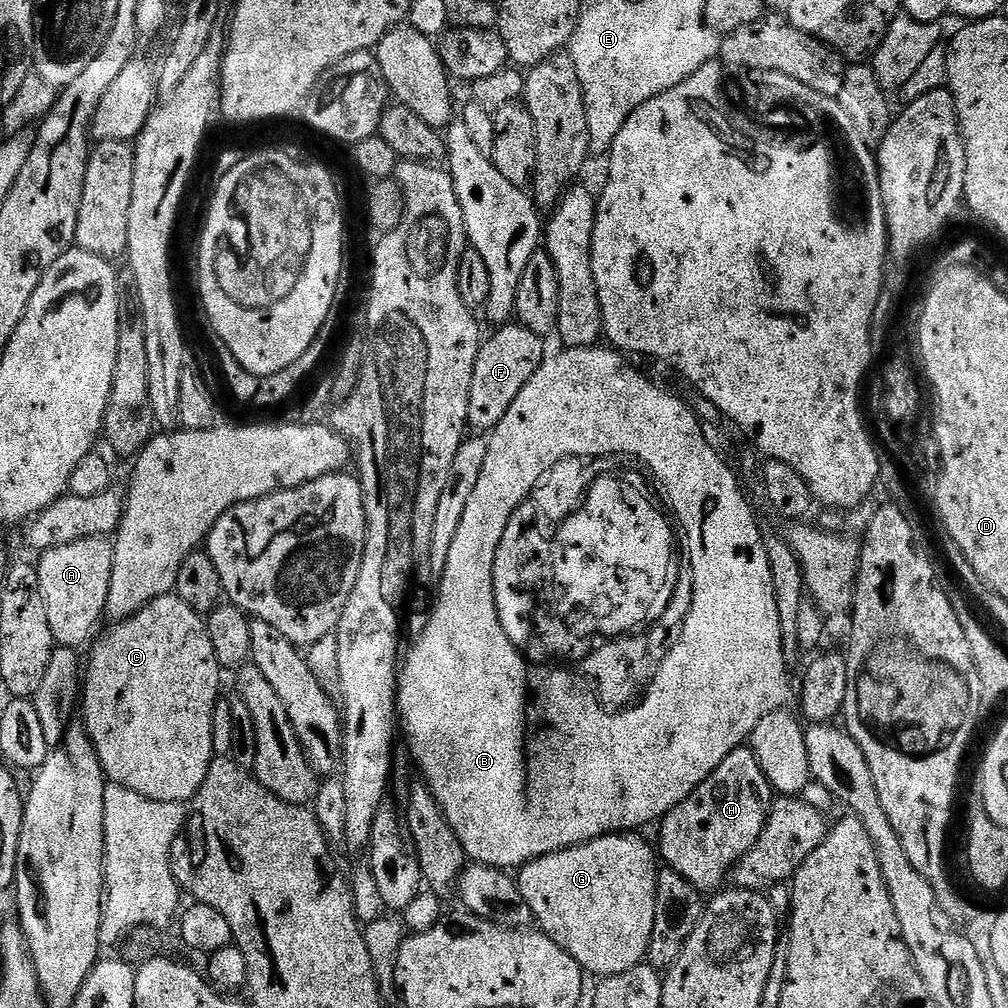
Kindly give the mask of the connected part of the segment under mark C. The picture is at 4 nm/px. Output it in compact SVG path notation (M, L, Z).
M175 594L159 596L151 600L142 611L137 612L131 619L117 623L116 628L96 649L92 657L86 660L86 679L82 684L82 726L88 732L96 756L104 767L104 775L109 781L118 786L126 786L126 790L134 790L134 794L142 794L142 798L150 798L154 802L174 802L187 805L196 799L202 782L206 782L206 774L210 770L214 759L212 747L216 740L212 737L212 711L216 708L216 699L220 696L220 675L222 669L218 658L214 654L214 642L210 642L210 634L205 617L196 612L182 598Z

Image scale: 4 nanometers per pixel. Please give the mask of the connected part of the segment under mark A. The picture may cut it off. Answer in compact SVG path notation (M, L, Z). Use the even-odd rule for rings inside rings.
M104 538L79 540L70 546L58 546L43 553L36 564L38 582L42 586L42 598L46 602L46 618L50 618L50 630L57 645L62 648L83 649L83 644L96 632L100 619L105 619L110 594L110 574L112 573L113 545Z

